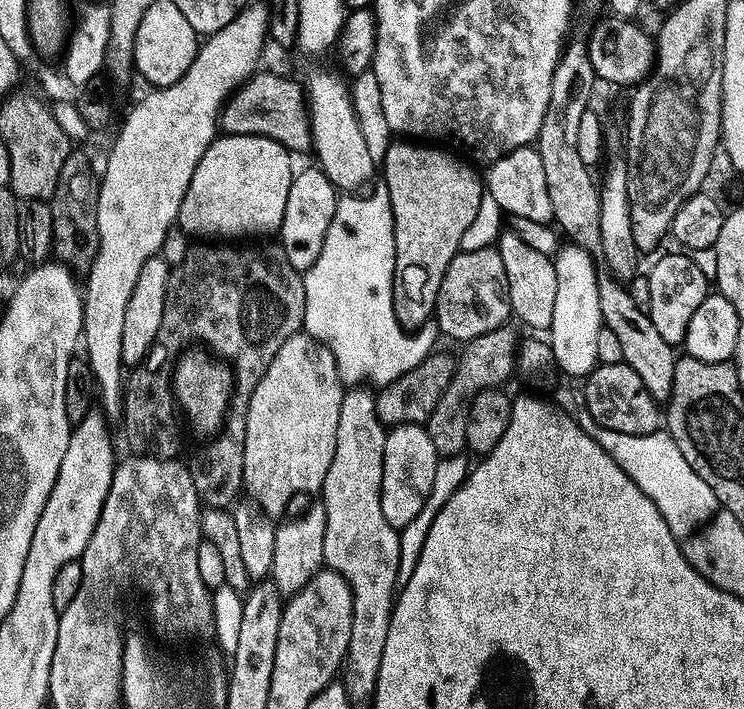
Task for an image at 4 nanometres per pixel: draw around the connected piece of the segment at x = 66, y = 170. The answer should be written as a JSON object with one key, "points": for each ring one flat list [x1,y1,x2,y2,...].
{"points":[[73,151,62,167,52,200,54,214,54,242,52,251,59,263,67,266,73,274,88,274,96,264,100,253,100,231,98,230,98,202,100,201,100,180,98,172,92,169,92,164,80,153]]}

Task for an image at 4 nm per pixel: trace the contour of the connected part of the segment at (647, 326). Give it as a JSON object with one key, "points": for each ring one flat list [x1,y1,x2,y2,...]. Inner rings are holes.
{"points":[[611,274,600,277,598,286,598,298,602,306,604,323,607,331,613,332,618,337,618,343,622,346,624,363,629,364,646,382,646,390,658,401,667,402,672,398,674,390,674,370,678,359,677,349,658,334,651,315,628,293,629,289,624,287]]}

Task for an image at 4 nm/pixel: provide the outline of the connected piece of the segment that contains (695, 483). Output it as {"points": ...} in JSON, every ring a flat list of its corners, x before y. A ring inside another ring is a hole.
{"points":[[576,402,570,408,570,415,580,423,580,429,587,436,594,438,594,442,598,442,598,446,602,446,602,450,606,450,606,454,610,454,610,458,614,458,618,466,622,466,622,470,635,482,638,490,642,490,642,494,646,494,646,498,650,498,650,502,658,506,658,514,666,518,666,526,670,526,670,534,674,534,677,540,688,540,721,511,714,490,710,490,710,486,706,486,706,482,702,482,702,478,694,474,694,466,686,462,682,450,678,450,667,431,661,430,652,436,611,432,594,422,590,410,583,402]]}

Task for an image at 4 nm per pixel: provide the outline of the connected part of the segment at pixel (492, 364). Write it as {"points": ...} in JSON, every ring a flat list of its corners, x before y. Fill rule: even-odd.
{"points":[[505,326,486,334,477,340,467,341,464,353,459,353,454,382,446,390,442,402,438,402,438,410,427,422,430,442,434,442,434,450,442,458,449,456,464,456,468,447,466,426,468,411,472,404,484,392,500,390,505,387,511,376,517,375,516,359,518,339,512,326]]}

